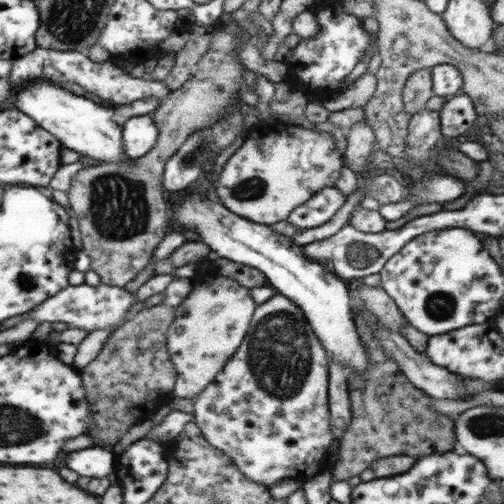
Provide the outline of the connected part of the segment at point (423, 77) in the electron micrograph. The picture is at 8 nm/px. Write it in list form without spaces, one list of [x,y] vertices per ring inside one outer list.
[[[423,68],[410,74],[403,88],[405,111],[409,116],[418,113],[433,96],[431,69]]]

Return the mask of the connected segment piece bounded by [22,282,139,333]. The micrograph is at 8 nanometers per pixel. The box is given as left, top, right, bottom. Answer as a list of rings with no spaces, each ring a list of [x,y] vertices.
[[[85,282],[79,285],[67,286],[60,293],[56,293],[49,300],[36,306],[36,309],[24,319],[35,319],[38,322],[66,322],[70,329],[85,330],[87,333],[94,330],[106,330],[112,326],[120,326],[126,318],[127,312],[137,304],[135,292],[129,292],[125,287],[110,286],[100,283],[98,286],[88,286]]]

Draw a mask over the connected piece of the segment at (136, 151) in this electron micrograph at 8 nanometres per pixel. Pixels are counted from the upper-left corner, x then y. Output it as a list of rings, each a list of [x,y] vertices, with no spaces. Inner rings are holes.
[[[150,114],[129,118],[123,126],[127,158],[140,158],[154,148],[159,132]]]

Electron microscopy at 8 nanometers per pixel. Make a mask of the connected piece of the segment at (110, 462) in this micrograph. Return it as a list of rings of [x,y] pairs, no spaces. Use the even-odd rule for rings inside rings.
[[[93,447],[82,450],[82,452],[76,451],[68,454],[66,466],[80,476],[106,478],[112,472],[116,472],[116,458],[112,450]]]

